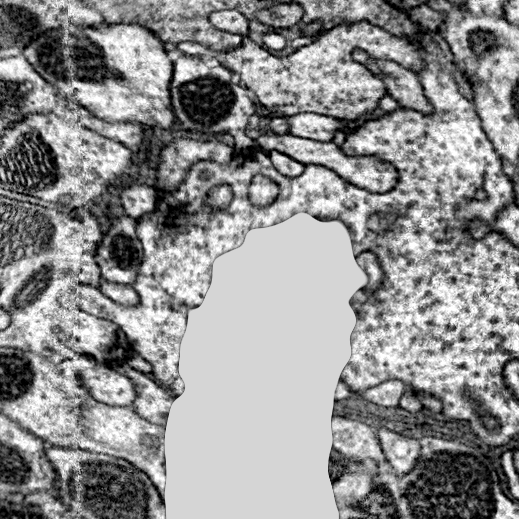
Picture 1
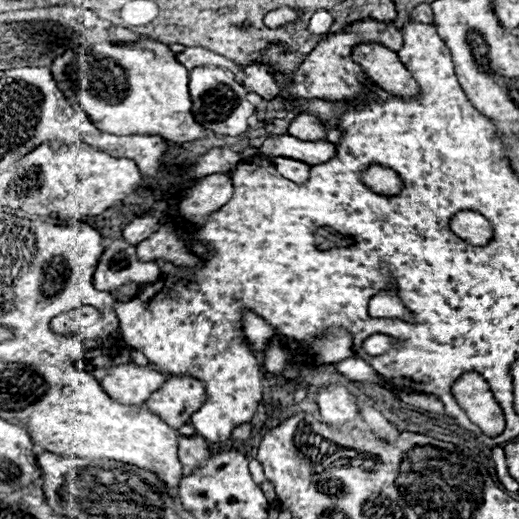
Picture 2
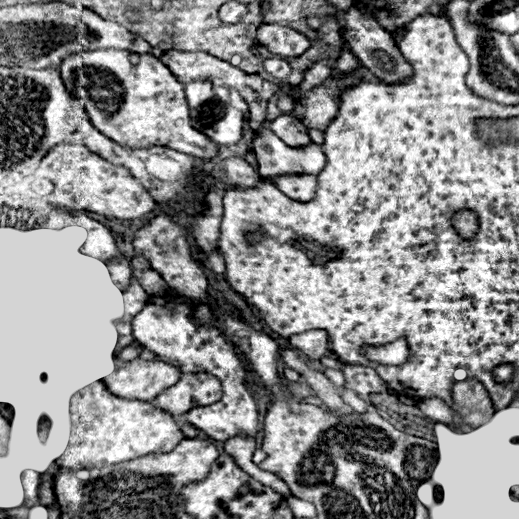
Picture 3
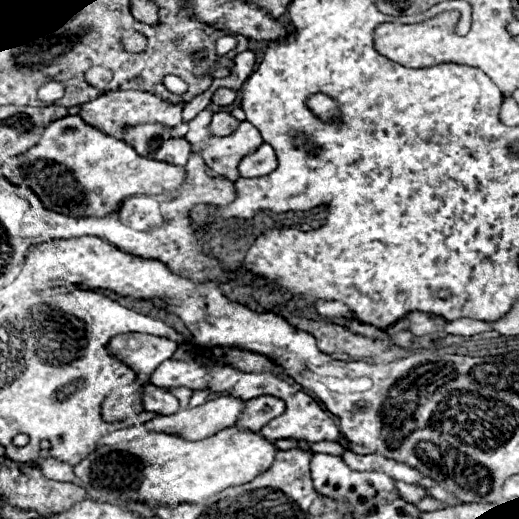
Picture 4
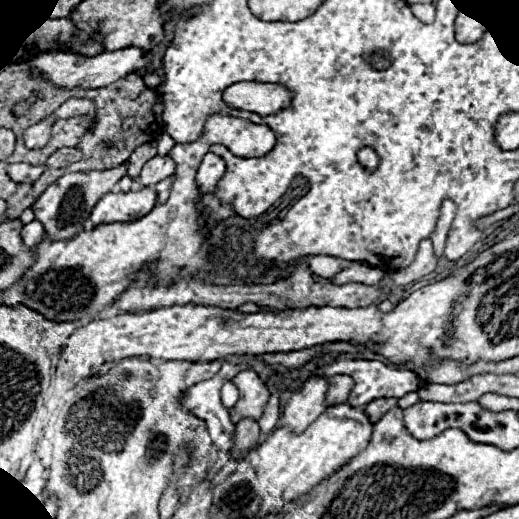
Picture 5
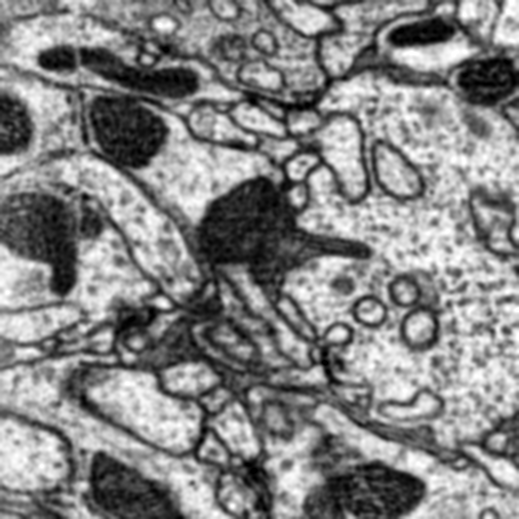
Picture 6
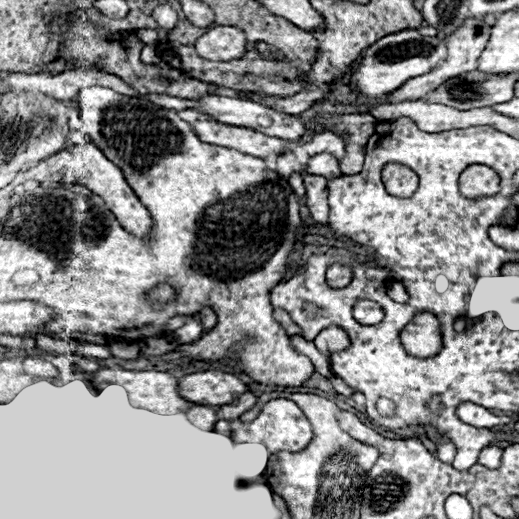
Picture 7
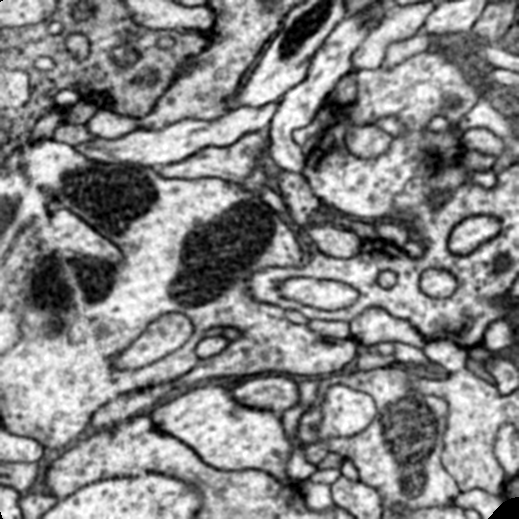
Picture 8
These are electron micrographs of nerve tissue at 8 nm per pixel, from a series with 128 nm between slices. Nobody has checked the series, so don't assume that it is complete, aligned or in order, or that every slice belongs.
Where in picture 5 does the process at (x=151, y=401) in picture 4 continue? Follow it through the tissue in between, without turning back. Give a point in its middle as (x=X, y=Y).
(x=248, y=433)

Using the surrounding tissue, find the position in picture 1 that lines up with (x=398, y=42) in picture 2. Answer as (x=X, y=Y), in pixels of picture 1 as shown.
(x=397, y=42)

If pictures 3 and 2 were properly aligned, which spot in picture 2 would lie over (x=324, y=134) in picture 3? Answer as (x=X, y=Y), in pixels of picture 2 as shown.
(x=322, y=130)

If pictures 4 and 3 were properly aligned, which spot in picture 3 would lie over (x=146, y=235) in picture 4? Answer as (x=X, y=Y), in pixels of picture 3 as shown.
(x=166, y=190)

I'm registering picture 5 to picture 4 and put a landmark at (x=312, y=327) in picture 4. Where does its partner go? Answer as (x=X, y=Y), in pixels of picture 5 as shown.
(x=338, y=294)

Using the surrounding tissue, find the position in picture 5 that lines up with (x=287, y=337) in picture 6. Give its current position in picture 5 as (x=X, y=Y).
(x=338, y=283)

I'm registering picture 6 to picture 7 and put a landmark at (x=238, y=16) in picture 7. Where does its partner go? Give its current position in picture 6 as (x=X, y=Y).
(x=234, y=19)

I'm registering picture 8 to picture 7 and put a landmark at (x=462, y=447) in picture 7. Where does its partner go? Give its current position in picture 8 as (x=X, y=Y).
(x=518, y=370)

